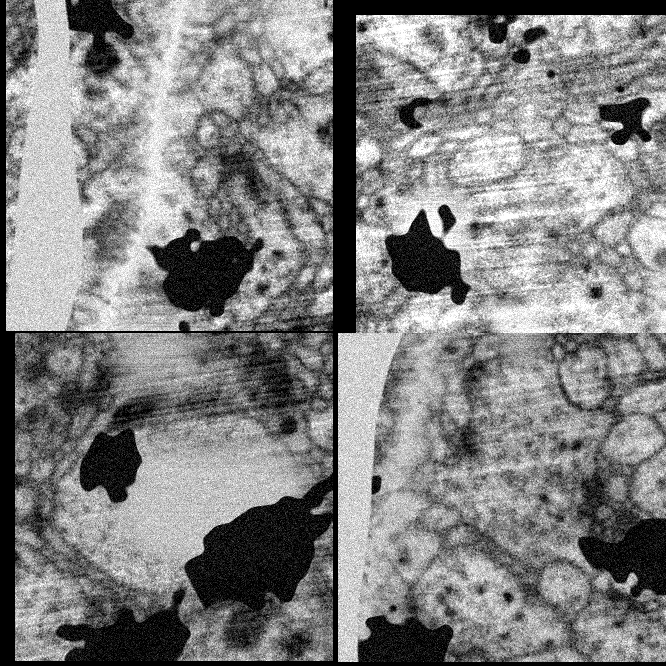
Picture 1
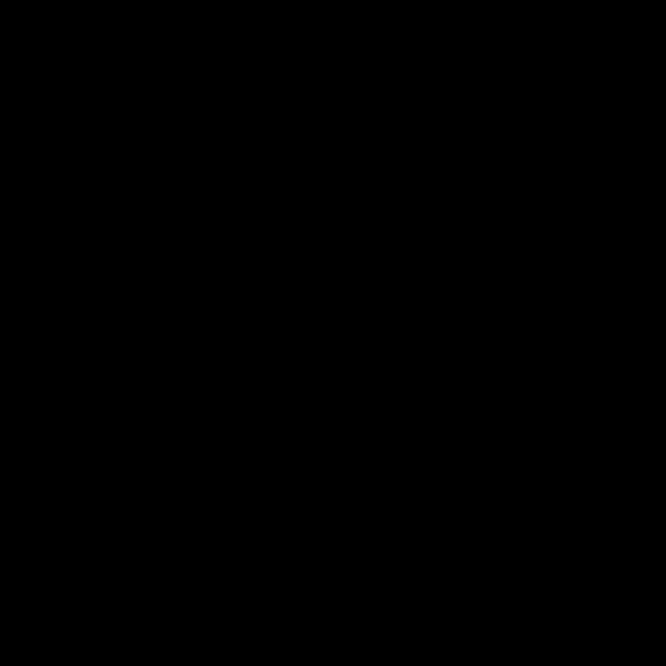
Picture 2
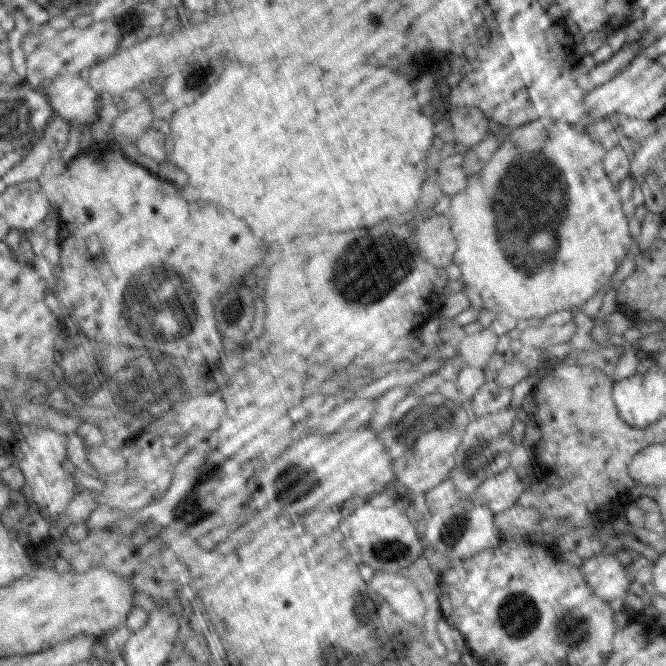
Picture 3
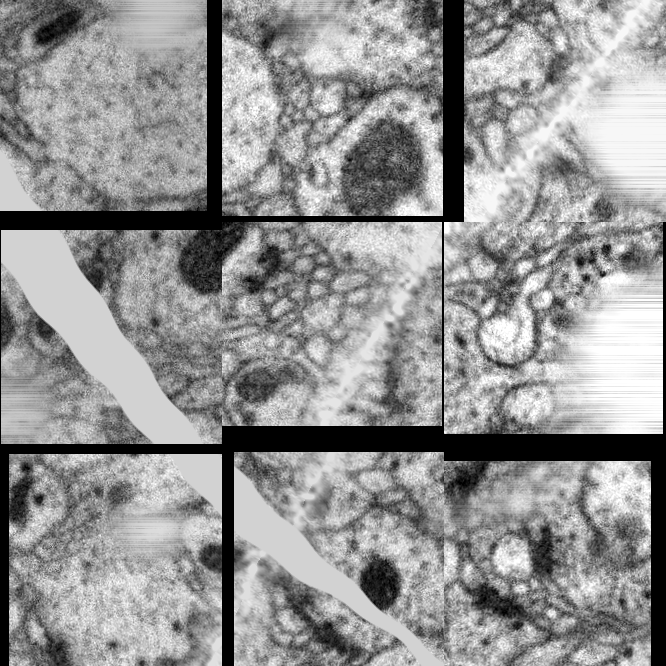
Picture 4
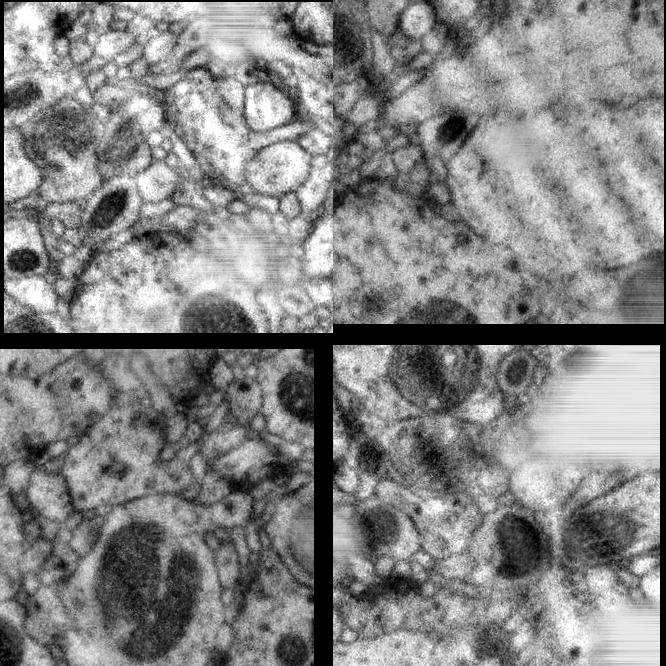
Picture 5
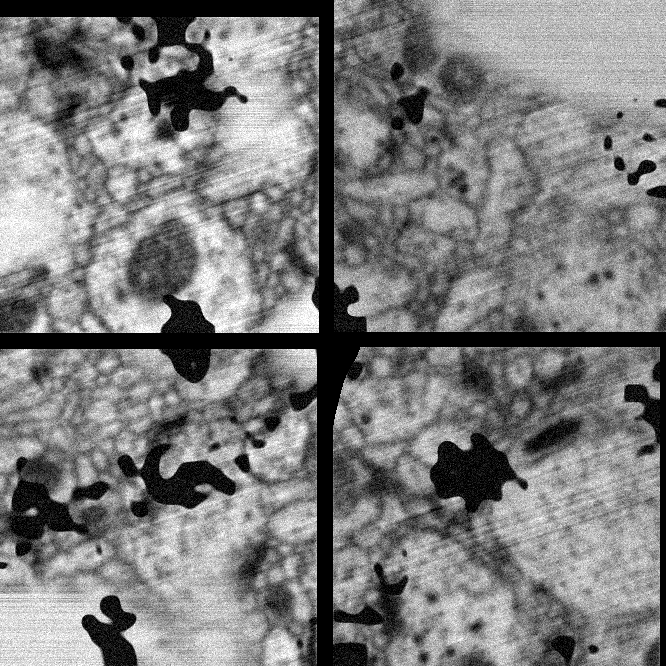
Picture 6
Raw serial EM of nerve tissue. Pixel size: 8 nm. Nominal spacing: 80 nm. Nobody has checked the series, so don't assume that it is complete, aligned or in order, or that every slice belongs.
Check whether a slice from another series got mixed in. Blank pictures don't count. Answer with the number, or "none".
none

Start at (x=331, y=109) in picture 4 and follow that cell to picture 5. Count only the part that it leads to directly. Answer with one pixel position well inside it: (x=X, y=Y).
(x=49, y=494)

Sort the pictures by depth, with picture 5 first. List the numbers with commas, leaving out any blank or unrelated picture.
5, 3, 4, 6, 1

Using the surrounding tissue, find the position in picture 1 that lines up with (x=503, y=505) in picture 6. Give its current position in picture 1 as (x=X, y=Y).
(x=71, y=501)

